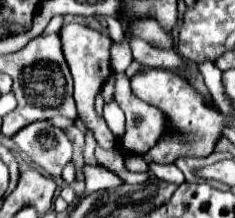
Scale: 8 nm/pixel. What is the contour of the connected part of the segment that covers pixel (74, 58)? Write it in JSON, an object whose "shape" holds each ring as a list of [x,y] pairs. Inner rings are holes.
{"shape":[[[66,22],[60,30],[60,42],[62,42],[62,54],[64,60],[72,72],[74,78],[74,100],[76,100],[76,108],[78,114],[82,116],[84,124],[94,132],[96,136],[96,144],[104,150],[112,150],[116,148],[116,136],[108,130],[104,118],[96,118],[94,114],[94,98],[98,94],[98,90],[102,88],[106,76],[110,74],[110,38],[90,26],[78,24],[78,22]]]}

